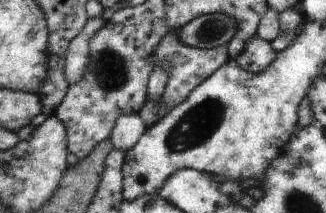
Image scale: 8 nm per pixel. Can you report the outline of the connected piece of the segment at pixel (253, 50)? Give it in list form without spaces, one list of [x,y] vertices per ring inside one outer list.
[[[258,35],[250,37],[242,49],[242,53],[236,57],[235,62],[240,69],[247,70],[254,75],[261,74],[276,59],[277,53],[272,45],[261,39]]]

